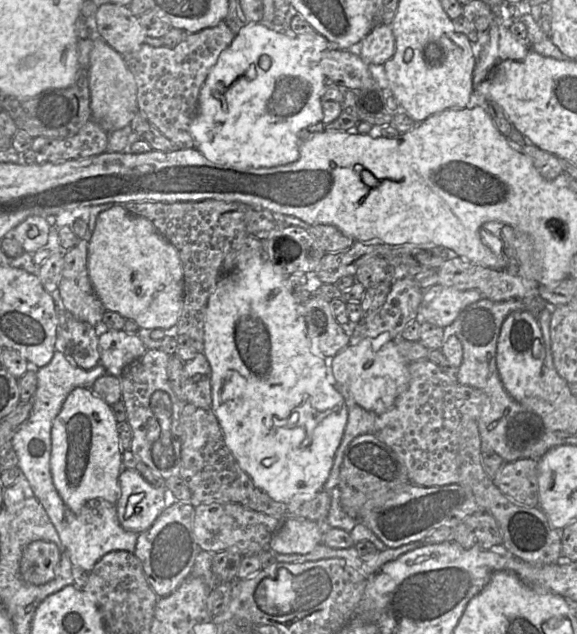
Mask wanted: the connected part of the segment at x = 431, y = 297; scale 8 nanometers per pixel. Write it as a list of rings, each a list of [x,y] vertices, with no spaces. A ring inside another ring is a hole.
[[[436,284],[423,289],[423,298],[416,320],[445,328],[451,325],[466,307],[481,298],[482,293],[475,289],[456,290]]]

